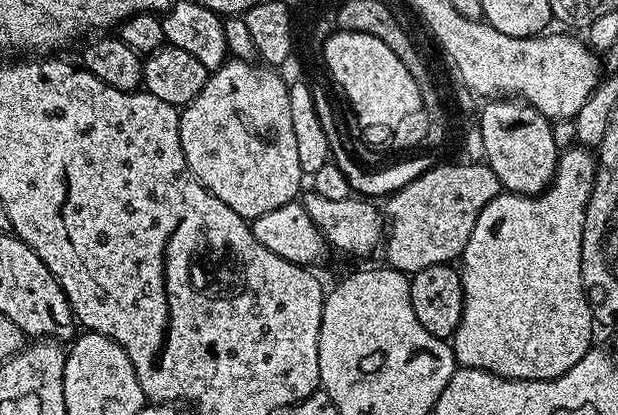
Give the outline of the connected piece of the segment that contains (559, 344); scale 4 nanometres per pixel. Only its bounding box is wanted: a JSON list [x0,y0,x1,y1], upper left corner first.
[451,147,597,381]

